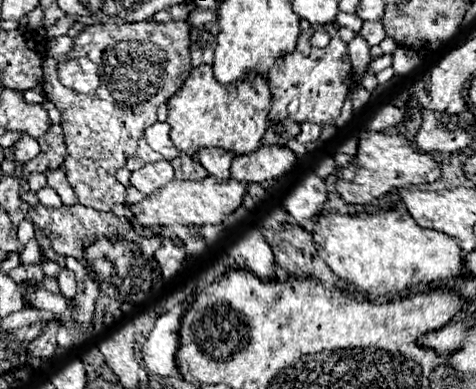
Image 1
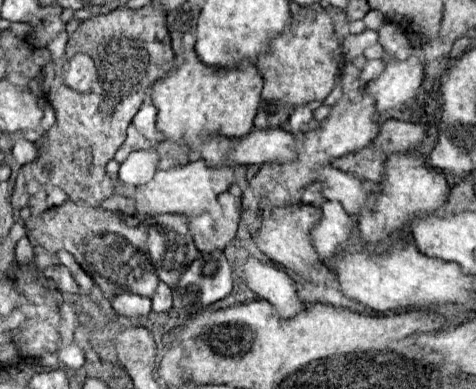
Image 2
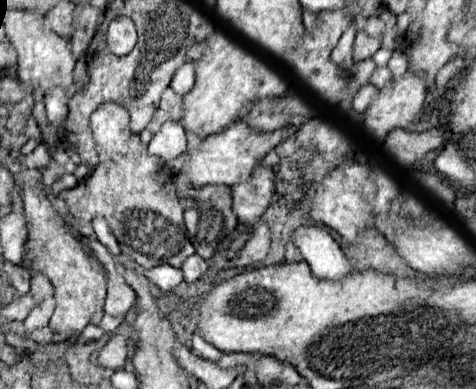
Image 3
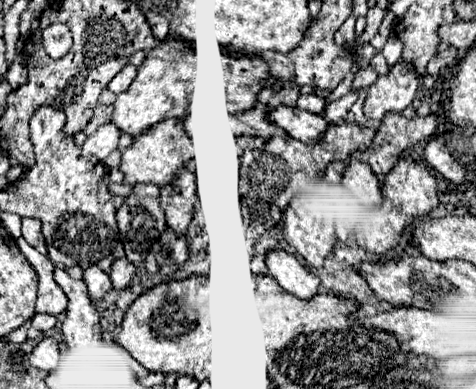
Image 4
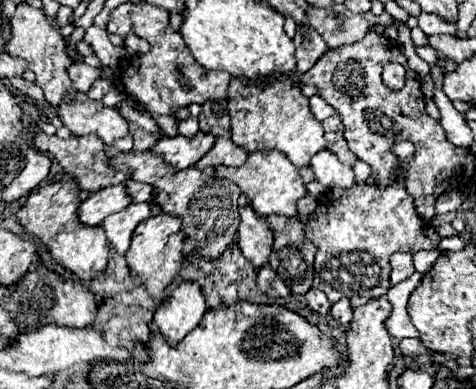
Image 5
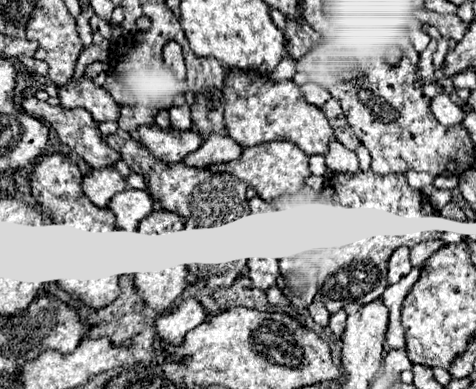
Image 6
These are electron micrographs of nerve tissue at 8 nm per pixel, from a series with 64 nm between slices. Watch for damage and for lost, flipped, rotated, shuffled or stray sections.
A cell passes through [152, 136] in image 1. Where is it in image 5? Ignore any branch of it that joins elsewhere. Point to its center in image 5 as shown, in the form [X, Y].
[321, 110]

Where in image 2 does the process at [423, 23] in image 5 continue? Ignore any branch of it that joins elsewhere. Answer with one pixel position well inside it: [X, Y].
[20, 7]

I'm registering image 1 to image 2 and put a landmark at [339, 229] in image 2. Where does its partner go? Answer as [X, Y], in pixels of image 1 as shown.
[317, 197]

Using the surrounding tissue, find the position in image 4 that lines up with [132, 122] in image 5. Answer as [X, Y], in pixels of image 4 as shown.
[358, 101]

